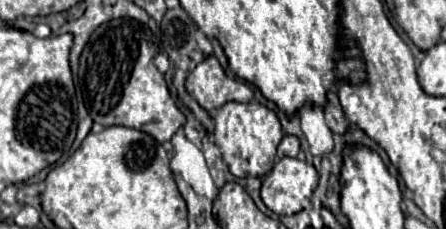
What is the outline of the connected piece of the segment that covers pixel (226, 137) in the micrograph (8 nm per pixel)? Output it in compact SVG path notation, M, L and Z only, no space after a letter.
M257 101L225 103L217 109L213 135L225 165L235 177L263 177L275 165L275 151L283 139L283 129L279 117Z

